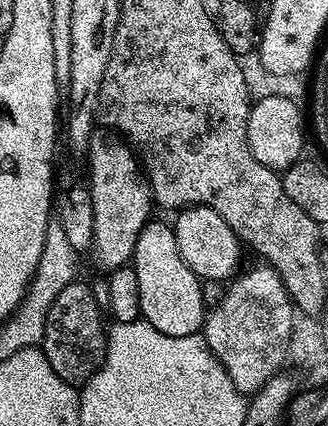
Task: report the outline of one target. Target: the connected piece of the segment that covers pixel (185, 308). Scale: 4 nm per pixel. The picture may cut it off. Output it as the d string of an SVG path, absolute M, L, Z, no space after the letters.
M158 218L151 219L149 224L140 230L140 238L136 238L132 267L136 270L136 278L140 285L141 319L147 320L160 334L169 336L193 336L203 327L208 309L202 301L202 281L197 274L180 258L180 246L176 246L176 234L169 223Z

